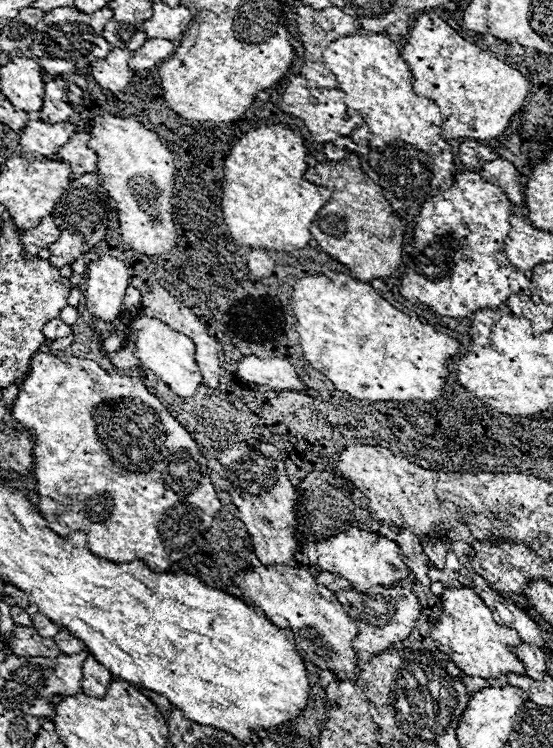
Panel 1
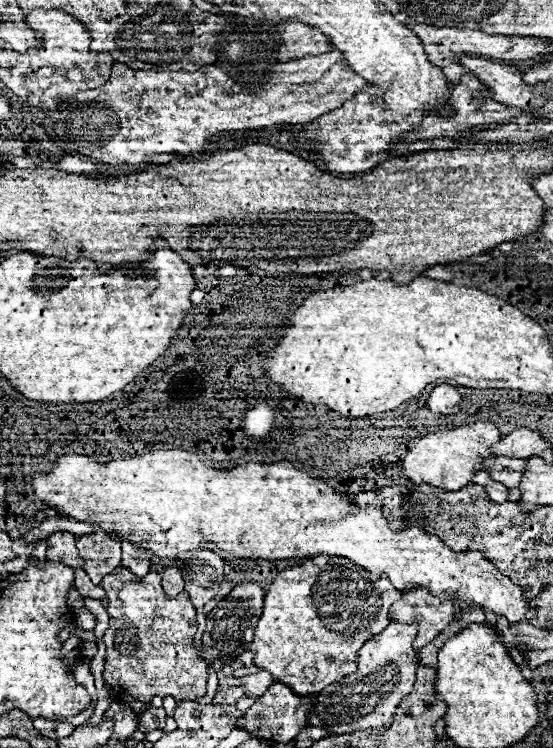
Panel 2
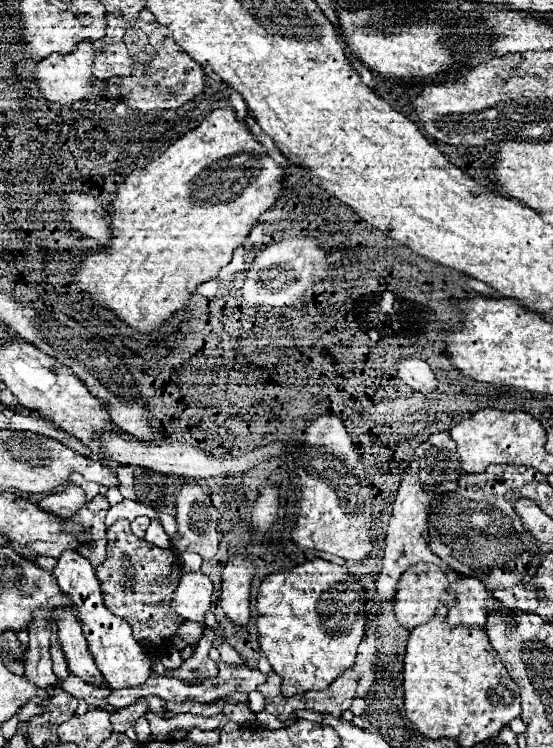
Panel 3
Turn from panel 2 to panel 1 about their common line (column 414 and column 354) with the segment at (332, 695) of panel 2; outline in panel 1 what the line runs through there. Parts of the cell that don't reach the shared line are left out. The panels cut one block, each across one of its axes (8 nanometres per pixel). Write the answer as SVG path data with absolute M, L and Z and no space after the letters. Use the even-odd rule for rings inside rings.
M260 564L248 572L236 574L234 586L240 590L242 598L250 600L270 622L294 632L294 640L304 660L310 660L320 670L336 672L338 680L356 680L358 656L352 648L356 624L344 614L336 596L322 584L316 584L314 576L306 568Z

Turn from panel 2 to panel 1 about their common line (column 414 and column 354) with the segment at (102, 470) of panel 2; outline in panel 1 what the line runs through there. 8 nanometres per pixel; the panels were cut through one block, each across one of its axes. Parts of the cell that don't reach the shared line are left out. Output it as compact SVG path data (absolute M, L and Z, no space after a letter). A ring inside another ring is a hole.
M346 530L342 534L332 534L322 542L316 542L318 570L326 570L350 580L352 588L366 592L372 586L394 586L410 574L410 568L400 558L400 546L384 536L368 534L362 530Z

